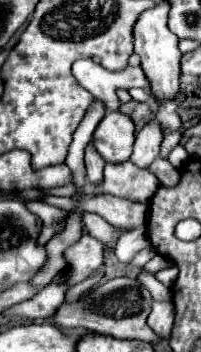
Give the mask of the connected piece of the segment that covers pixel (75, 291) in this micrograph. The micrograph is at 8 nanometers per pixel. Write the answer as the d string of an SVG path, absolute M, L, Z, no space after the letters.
M100 274L100 276L94 276L94 278L88 278L88 280L84 280L81 284L72 286L66 293L65 301L76 302L76 300L78 300L82 294L86 293L86 290L90 290L100 278L102 278L102 274Z

